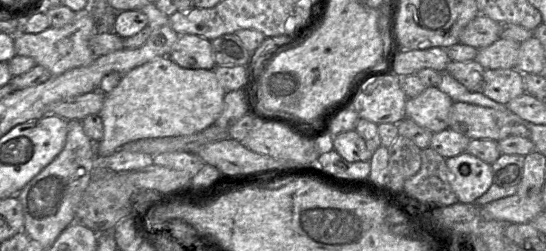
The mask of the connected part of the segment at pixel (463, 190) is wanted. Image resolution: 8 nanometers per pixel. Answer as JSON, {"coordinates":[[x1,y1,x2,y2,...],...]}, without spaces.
{"coordinates":[[466,152,446,159,449,182,458,202,473,204,493,184,491,165]]}

